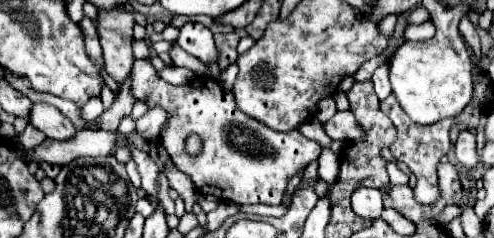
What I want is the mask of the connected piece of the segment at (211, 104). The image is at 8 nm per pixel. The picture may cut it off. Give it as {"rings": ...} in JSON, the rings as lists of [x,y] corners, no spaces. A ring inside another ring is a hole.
{"rings":[[[148,58],[134,60],[132,94],[146,100],[150,106],[164,106],[168,110],[168,130],[160,136],[172,162],[192,176],[198,192],[212,194],[218,200],[230,200],[236,204],[274,204],[282,202],[286,190],[286,178],[300,168],[306,168],[316,160],[322,148],[308,140],[300,130],[276,132],[262,122],[244,116],[236,104],[234,94],[222,90],[222,86],[210,76],[196,76],[194,82],[172,86],[158,76]],[[188,134],[200,134],[204,150],[198,156],[188,156],[184,140]]]}

